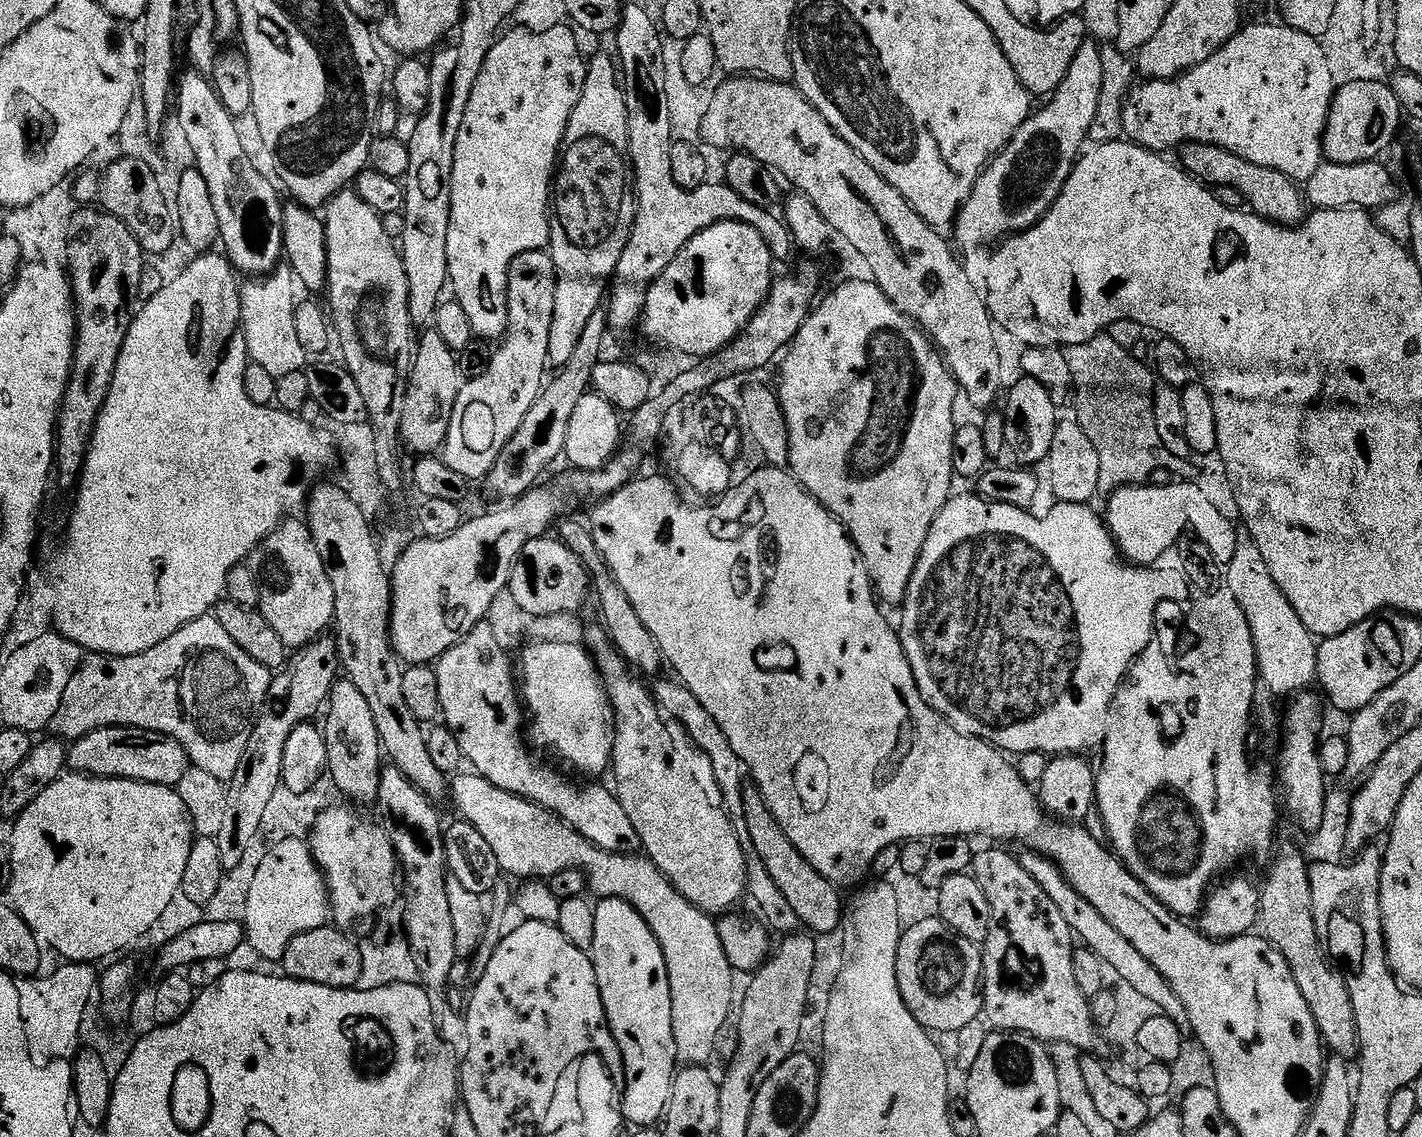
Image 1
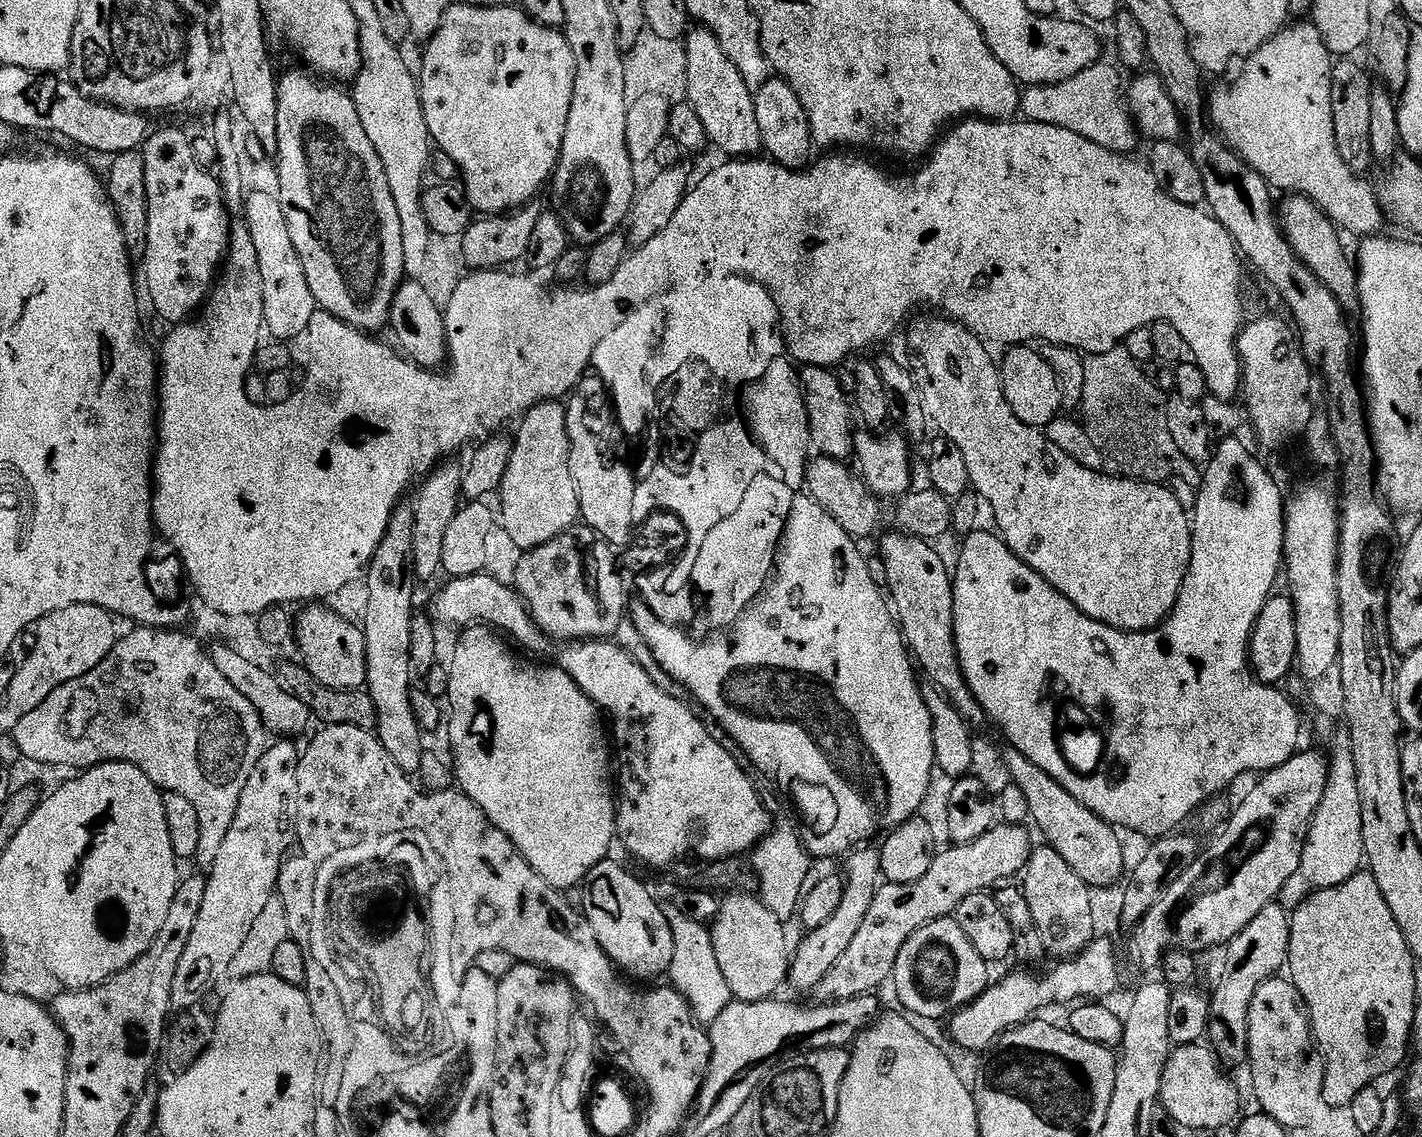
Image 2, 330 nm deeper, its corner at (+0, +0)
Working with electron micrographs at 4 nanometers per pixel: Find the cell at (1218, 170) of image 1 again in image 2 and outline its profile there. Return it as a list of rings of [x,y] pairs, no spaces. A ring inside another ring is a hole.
[[[1292,194],[1285,200],[1287,201],[1284,204],[1281,203],[1278,219],[1281,231],[1290,242],[1291,248],[1298,254],[1299,260],[1334,294],[1344,314],[1350,318],[1359,317],[1361,312],[1359,271],[1353,259],[1351,262],[1346,254],[1338,236],[1340,232],[1337,225],[1307,196]]]

